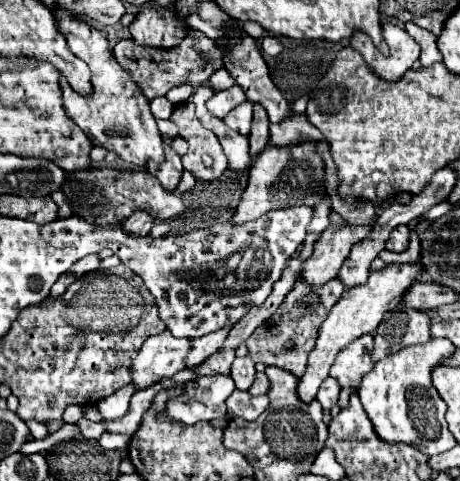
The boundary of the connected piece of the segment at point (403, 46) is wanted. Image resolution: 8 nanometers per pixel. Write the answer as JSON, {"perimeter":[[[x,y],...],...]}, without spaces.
{"perimeter":[[[390,21],[382,25],[382,35],[390,47],[388,57],[378,53],[370,37],[362,31],[354,33],[354,37],[350,39],[350,45],[362,53],[364,61],[368,63],[370,69],[374,69],[374,73],[378,73],[386,81],[396,81],[412,67],[412,63],[420,55],[420,49],[418,49],[418,43],[414,43],[412,37],[402,27]]]}

